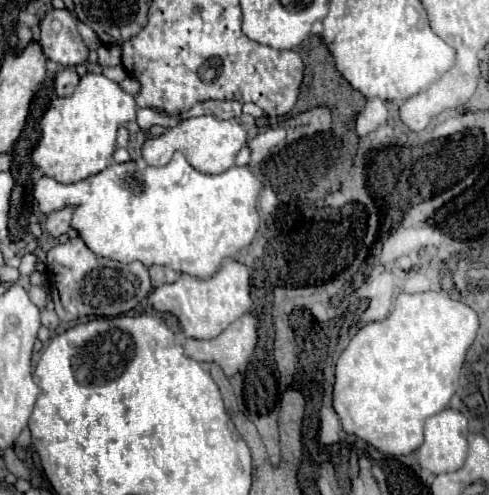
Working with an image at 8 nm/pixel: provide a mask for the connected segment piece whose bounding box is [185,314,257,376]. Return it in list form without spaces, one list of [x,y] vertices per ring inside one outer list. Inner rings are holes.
[[[251,314],[235,320],[221,336],[185,342],[185,354],[197,362],[217,362],[225,376],[245,372],[257,344],[257,320]]]

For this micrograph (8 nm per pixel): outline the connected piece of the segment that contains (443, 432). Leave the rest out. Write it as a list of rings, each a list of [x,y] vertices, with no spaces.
[[[453,408],[433,414],[425,422],[425,442],[417,450],[419,466],[433,472],[455,472],[467,456],[467,418]]]

